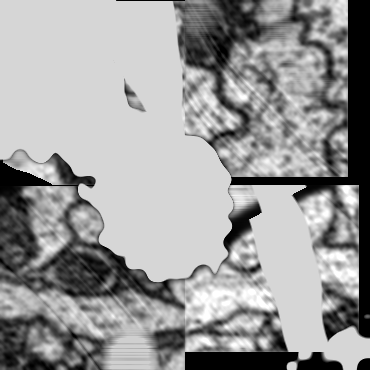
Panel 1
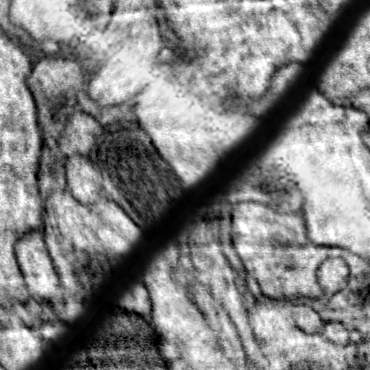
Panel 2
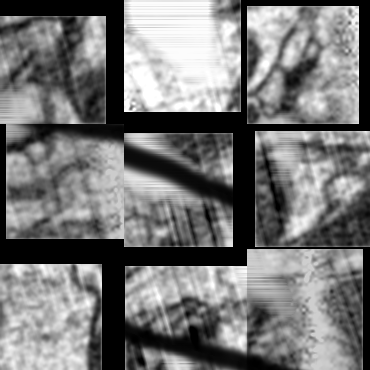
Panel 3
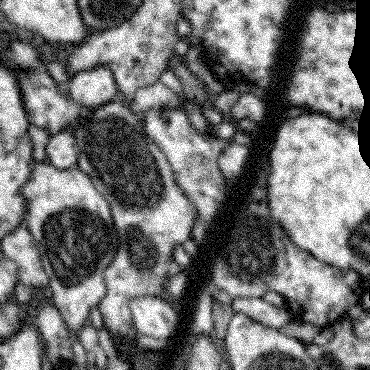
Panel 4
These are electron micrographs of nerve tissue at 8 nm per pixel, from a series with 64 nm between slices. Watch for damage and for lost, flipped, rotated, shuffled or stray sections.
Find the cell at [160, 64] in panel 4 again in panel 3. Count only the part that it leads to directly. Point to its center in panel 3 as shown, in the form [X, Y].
[205, 272]

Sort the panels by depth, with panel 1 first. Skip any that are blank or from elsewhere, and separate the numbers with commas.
1, 2, 3, 4

